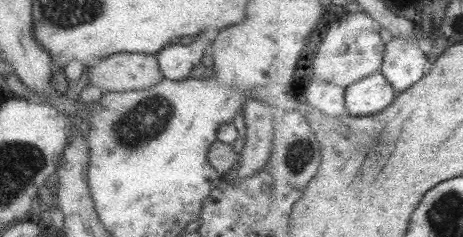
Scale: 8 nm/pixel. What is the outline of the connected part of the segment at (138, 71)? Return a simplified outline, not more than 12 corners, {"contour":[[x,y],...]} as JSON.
{"contour":[[121,52],[93,66],[102,92],[149,87],[161,78],[154,54]]}

